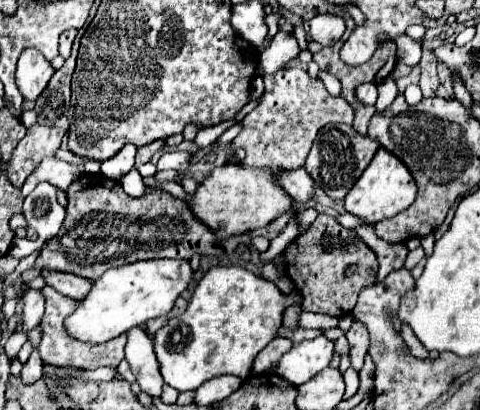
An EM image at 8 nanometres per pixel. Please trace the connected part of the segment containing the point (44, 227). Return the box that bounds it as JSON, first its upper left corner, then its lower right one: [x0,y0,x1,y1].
[23,182,65,242]

